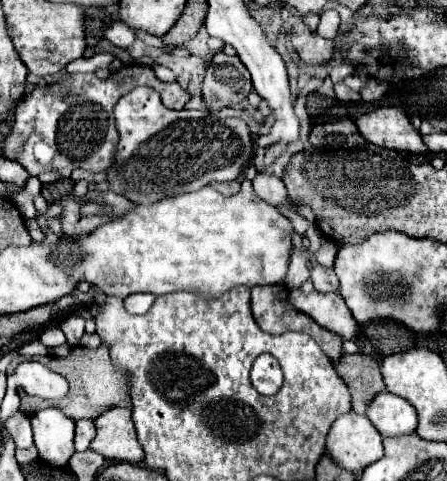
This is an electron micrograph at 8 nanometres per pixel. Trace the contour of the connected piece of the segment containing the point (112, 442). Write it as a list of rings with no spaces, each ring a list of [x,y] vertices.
[[[129,408],[107,410],[95,420],[95,426],[97,436],[91,442],[91,450],[119,462],[137,464],[143,460],[143,448],[137,440]]]

